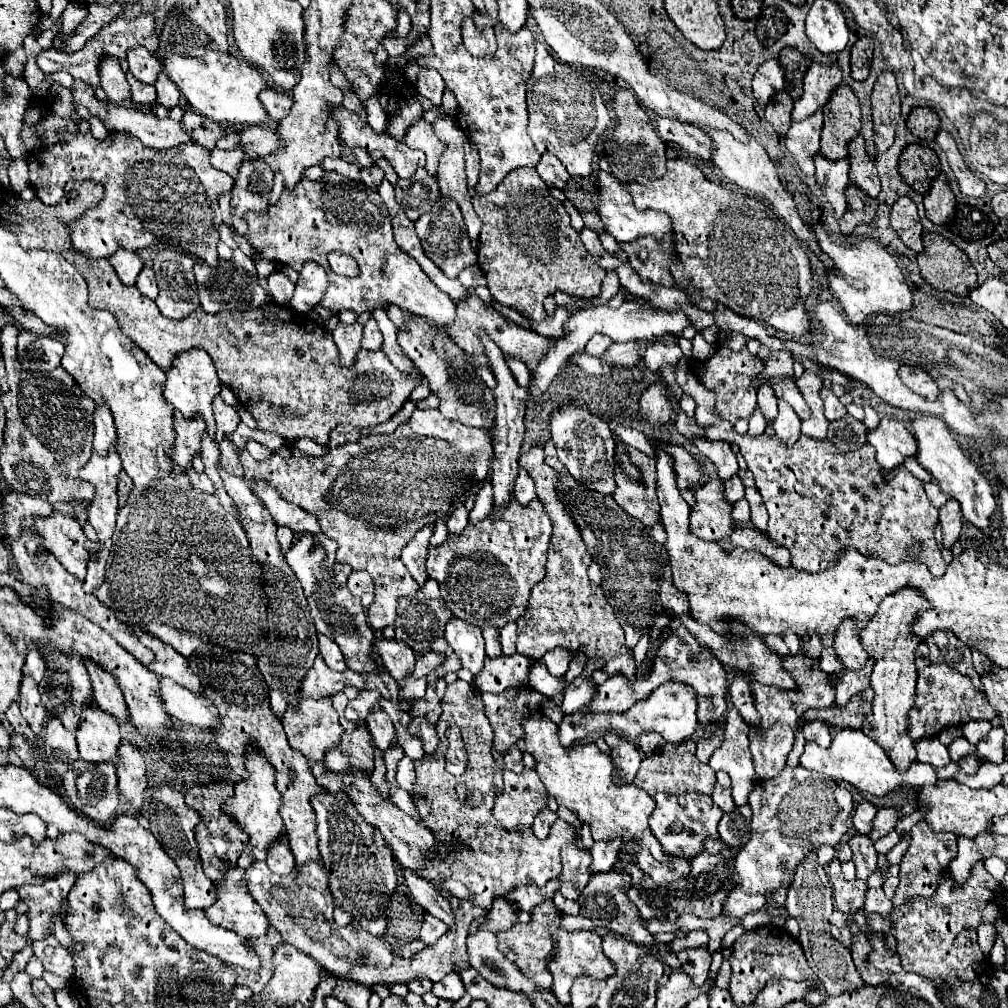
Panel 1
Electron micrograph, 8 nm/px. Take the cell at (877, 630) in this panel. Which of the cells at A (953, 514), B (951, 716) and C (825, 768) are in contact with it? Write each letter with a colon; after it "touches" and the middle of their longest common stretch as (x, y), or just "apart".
A: apart
B: touches (910, 708)
C: touches (887, 753)

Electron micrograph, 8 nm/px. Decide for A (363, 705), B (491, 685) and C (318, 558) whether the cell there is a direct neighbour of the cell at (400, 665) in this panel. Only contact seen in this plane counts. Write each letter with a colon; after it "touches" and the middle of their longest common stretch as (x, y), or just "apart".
A: apart
B: apart
C: touches (378, 662)

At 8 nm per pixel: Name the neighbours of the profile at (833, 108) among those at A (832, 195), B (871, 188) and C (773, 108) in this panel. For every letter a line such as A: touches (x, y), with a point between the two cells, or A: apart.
A: touches (831, 160)
B: touches (848, 144)
C: apart

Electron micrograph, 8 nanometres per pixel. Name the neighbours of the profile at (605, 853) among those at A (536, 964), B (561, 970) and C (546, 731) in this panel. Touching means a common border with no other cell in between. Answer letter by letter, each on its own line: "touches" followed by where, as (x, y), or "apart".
A: apart
B: apart
C: touches (609, 840)

